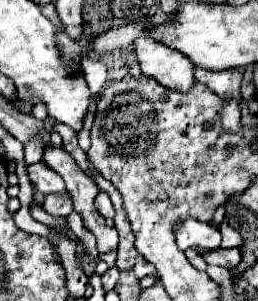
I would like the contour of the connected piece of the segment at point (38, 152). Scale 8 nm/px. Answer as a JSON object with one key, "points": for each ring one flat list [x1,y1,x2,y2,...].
{"points":[[36,135,34,139,28,141,28,145,24,147,26,153,26,163,38,163,42,161,42,153,44,153,44,141,40,135]]}

